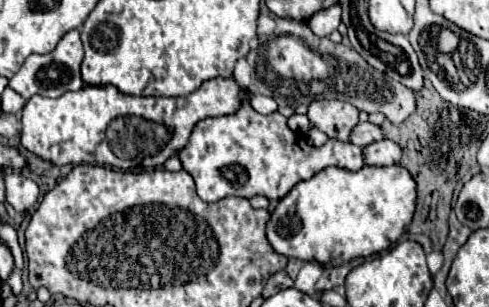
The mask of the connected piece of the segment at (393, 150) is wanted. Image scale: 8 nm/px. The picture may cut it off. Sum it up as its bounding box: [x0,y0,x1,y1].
[363,139,401,167]

